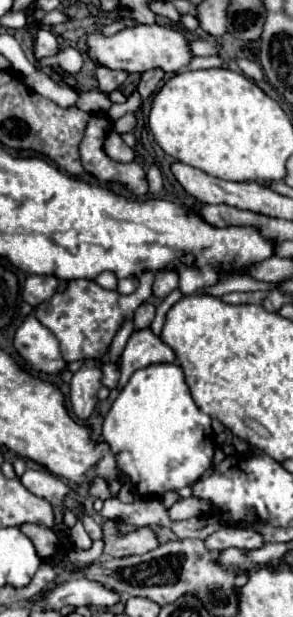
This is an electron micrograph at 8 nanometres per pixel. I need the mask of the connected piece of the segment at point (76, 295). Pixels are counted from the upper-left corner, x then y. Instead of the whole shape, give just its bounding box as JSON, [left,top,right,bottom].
[35,273,155,363]

